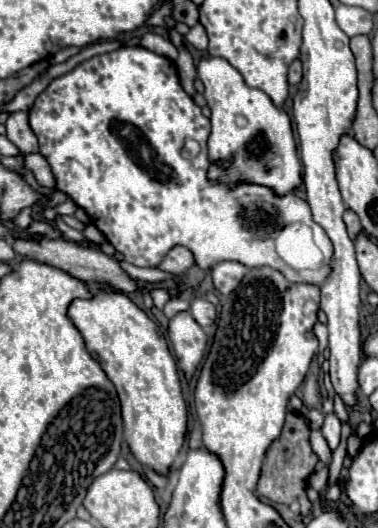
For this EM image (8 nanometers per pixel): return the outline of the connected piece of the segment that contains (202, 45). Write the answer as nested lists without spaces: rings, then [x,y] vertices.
[[[196,24],[194,28],[190,28],[190,32],[184,36],[184,40],[198,50],[206,50],[206,46],[208,46],[208,36],[206,36],[206,30],[202,28],[202,24]]]

